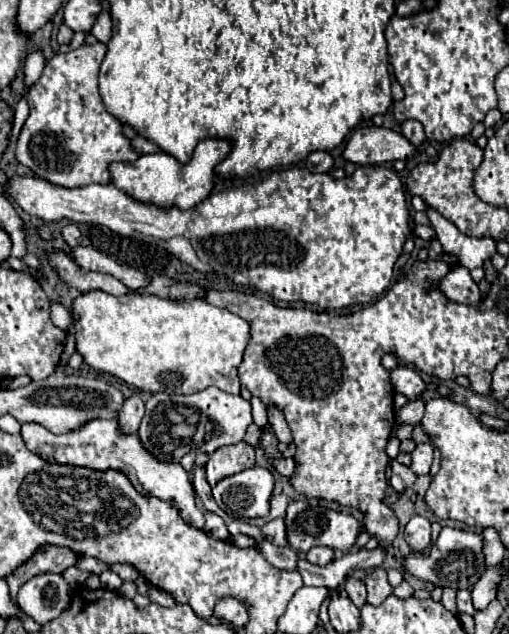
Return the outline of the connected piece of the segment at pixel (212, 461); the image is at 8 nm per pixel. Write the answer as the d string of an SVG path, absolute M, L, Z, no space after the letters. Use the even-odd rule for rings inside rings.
M245 440L233 444L233 446L221 446L209 456L207 482L213 486L221 478L237 474L251 466L255 466L255 448L251 444L247 444Z

